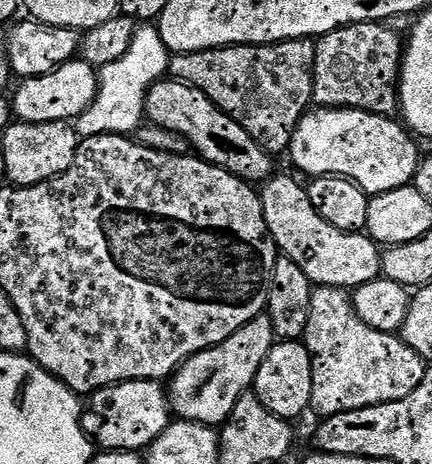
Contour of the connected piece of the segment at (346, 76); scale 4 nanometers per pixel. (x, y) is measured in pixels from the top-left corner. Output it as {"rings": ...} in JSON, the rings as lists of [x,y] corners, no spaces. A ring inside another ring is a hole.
{"rings":[[[383,22],[379,23],[355,23],[354,25],[350,25],[349,27],[340,27],[337,31],[331,31],[328,35],[319,36],[318,42],[316,43],[316,56],[314,57],[314,69],[312,70],[312,103],[315,106],[320,106],[317,108],[320,109],[351,109],[353,111],[369,111],[372,115],[386,115],[389,117],[395,116],[398,111],[398,88],[400,85],[400,65],[404,57],[404,49],[405,44],[402,42],[402,39],[399,39],[398,36],[395,35],[394,32],[391,31],[391,26],[385,25]]]}

